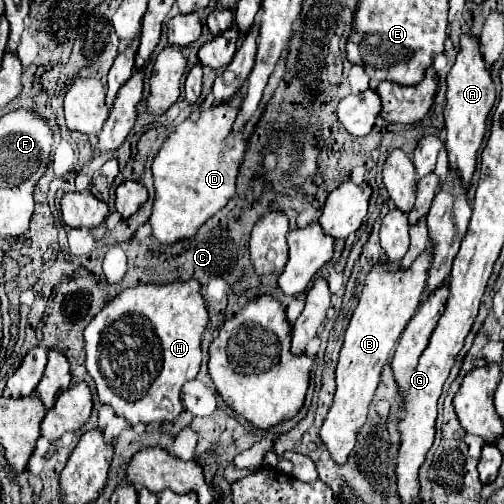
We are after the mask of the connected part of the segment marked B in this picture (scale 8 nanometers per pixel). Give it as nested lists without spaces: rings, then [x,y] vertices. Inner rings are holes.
[[[430,248],[416,258],[408,270],[390,272],[386,264],[376,264],[366,276],[358,306],[350,318],[350,324],[344,332],[344,344],[340,350],[338,366],[335,370],[336,391],[334,402],[324,418],[320,428],[320,438],[330,454],[330,458],[342,466],[346,464],[350,452],[356,446],[356,434],[366,422],[368,406],[376,392],[382,366],[386,364],[390,352],[396,348],[396,342],[416,314],[424,292],[424,280],[428,276],[428,262],[432,260]]]

